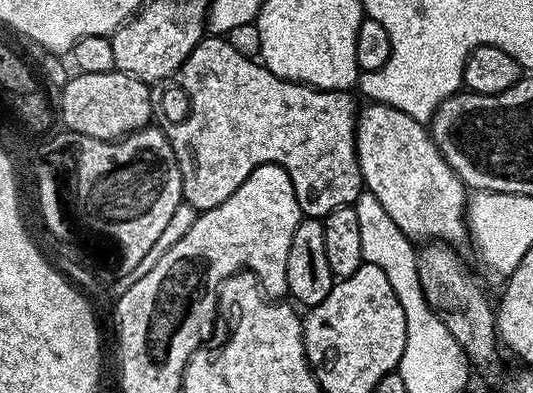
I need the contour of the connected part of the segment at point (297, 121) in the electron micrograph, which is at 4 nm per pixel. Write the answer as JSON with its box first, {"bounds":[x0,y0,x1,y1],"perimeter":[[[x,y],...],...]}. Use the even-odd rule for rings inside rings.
{"bounds":[151,34,363,218],"perimeter":[[[209,34],[200,40],[198,45],[191,50],[191,54],[186,61],[179,66],[177,72],[170,74],[159,86],[154,87],[151,92],[153,98],[153,115],[156,127],[165,133],[165,137],[171,142],[175,150],[175,158],[179,162],[181,171],[181,199],[189,204],[198,213],[211,210],[219,206],[243,182],[253,171],[264,164],[278,164],[291,178],[291,186],[295,186],[295,198],[301,207],[302,217],[324,218],[331,210],[336,208],[347,208],[353,206],[363,191],[363,181],[361,178],[361,167],[357,161],[357,117],[359,115],[359,104],[352,100],[349,92],[325,92],[321,88],[313,88],[309,84],[296,84],[294,80],[281,80],[271,70],[267,70],[265,65],[258,62],[254,57],[244,56],[235,46],[231,46],[228,39],[221,34]]]}

